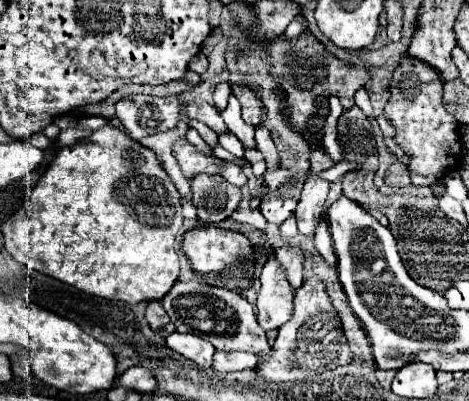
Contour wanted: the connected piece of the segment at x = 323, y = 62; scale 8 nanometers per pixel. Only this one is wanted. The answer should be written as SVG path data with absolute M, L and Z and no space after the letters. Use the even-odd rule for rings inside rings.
M301 33L297 39L287 39L287 37L277 37L273 43L269 43L269 51L273 53L273 69L271 75L279 79L279 87L287 93L285 101L285 113L287 121L297 129L305 131L307 121L311 119L315 111L317 99L327 99L331 95L337 95L343 103L345 109L353 107L353 95L357 89L365 85L369 79L369 73L365 67L353 67L347 65L345 61L337 59L331 55L323 43L319 43L311 33Z

